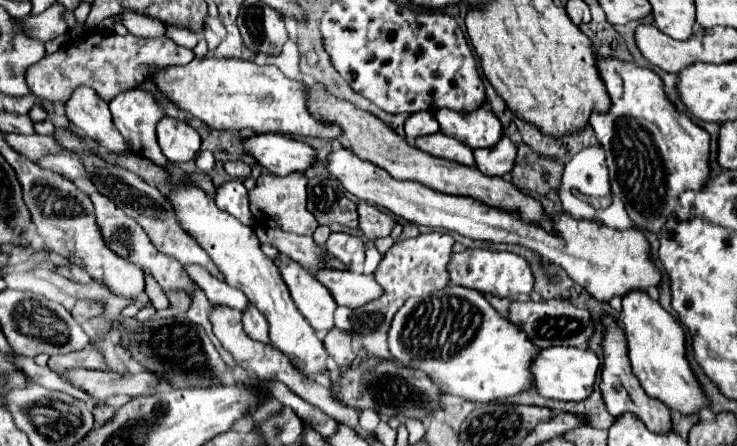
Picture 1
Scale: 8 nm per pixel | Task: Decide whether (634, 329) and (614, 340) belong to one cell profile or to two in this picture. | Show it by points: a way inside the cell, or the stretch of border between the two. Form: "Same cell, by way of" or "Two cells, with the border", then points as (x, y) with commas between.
Two cells, with the border (620, 321), (623, 333), (626, 335), (627, 355), (630, 357), (632, 370), (638, 377), (642, 388)

